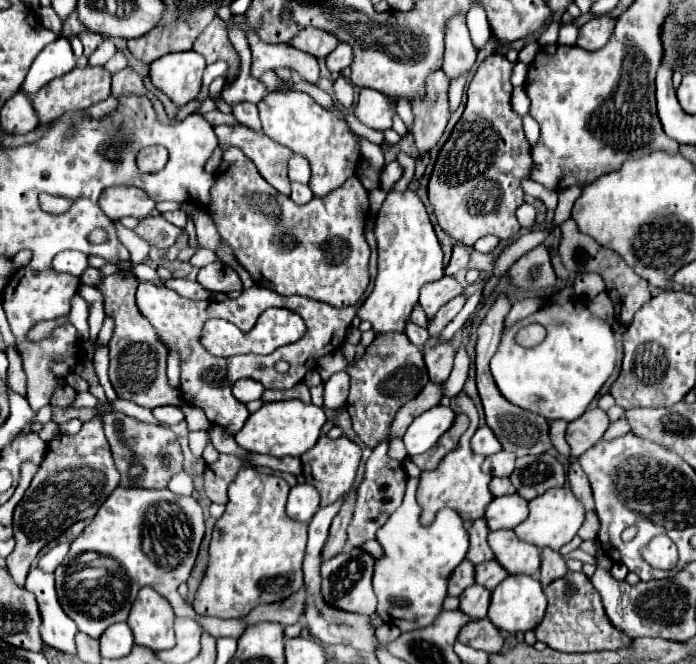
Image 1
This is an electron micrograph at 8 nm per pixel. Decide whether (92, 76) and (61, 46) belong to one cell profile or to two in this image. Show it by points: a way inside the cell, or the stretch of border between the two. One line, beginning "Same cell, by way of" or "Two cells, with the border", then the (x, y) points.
Two cells, with the border (34, 96), (40, 92), (41, 88), (44, 88), (44, 85), (56, 80), (58, 77), (63, 77), (66, 73), (72, 72), (72, 69), (77, 67)

